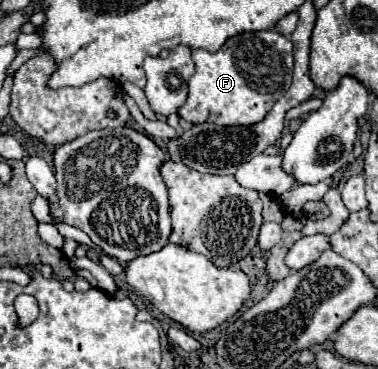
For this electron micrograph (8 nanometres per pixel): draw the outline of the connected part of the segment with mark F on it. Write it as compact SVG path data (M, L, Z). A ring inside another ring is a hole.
M267 29L255 33L241 33L227 39L225 49L209 53L193 49L195 73L189 79L189 95L179 109L179 117L191 123L215 125L253 125L259 123L279 97L291 87L293 75L293 45L289 37Z

